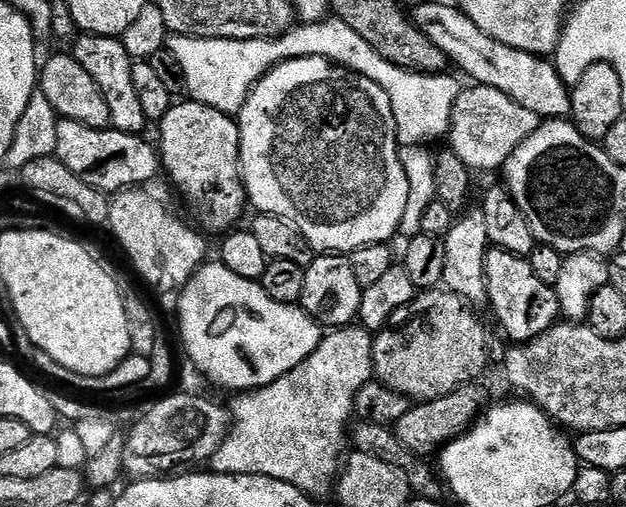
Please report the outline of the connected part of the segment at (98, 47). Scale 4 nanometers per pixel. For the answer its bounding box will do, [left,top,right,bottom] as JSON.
[73,33,149,136]

